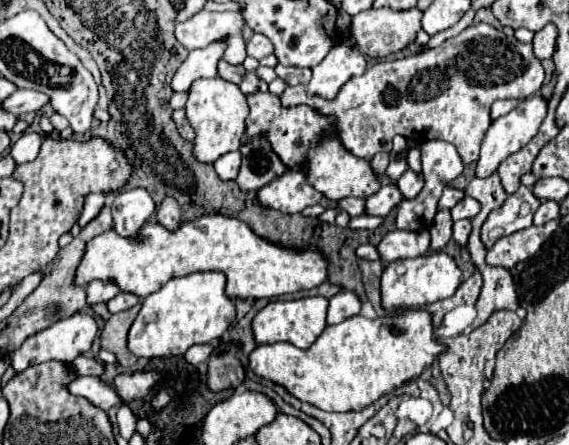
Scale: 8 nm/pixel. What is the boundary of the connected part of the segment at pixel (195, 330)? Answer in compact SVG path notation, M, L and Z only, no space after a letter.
M222 272L176 276L158 292L142 300L142 308L128 334L128 348L138 358L182 356L194 344L206 344L220 338L234 318L236 306L226 296L226 276Z

